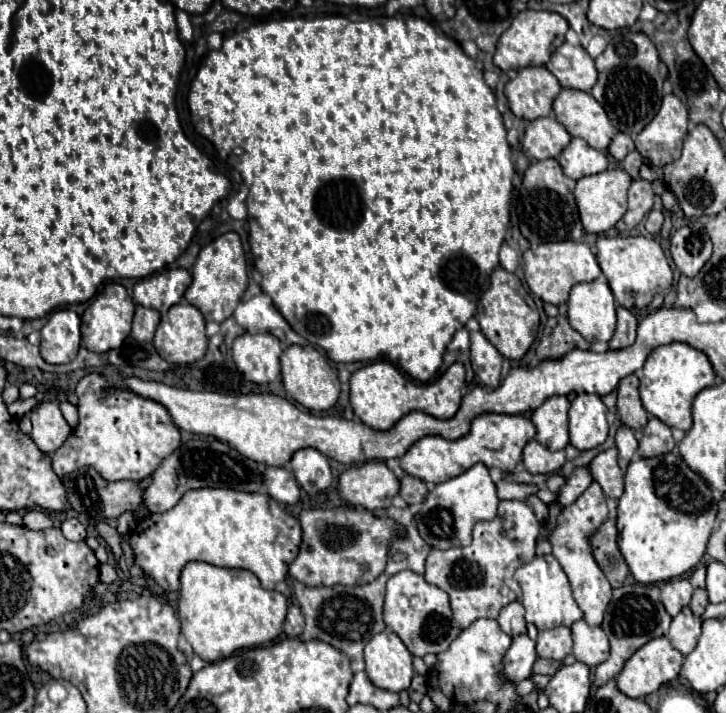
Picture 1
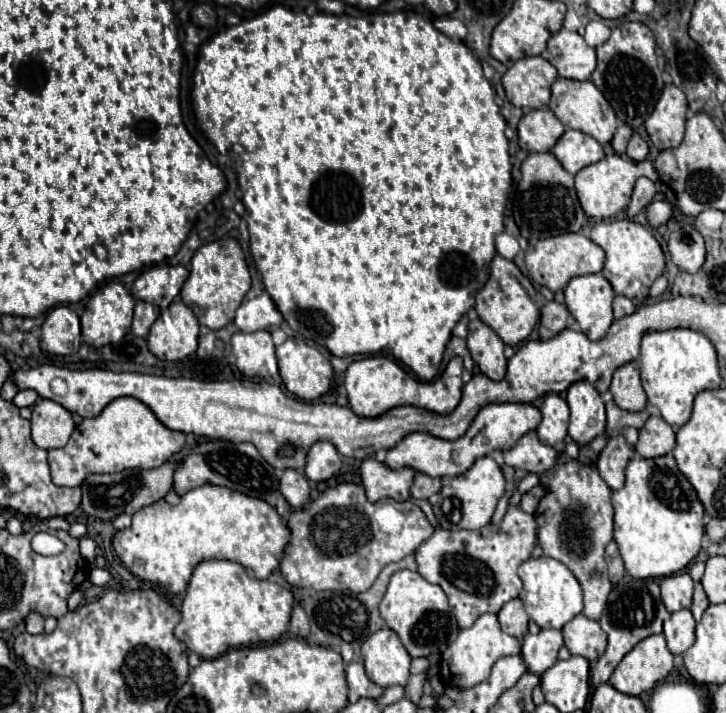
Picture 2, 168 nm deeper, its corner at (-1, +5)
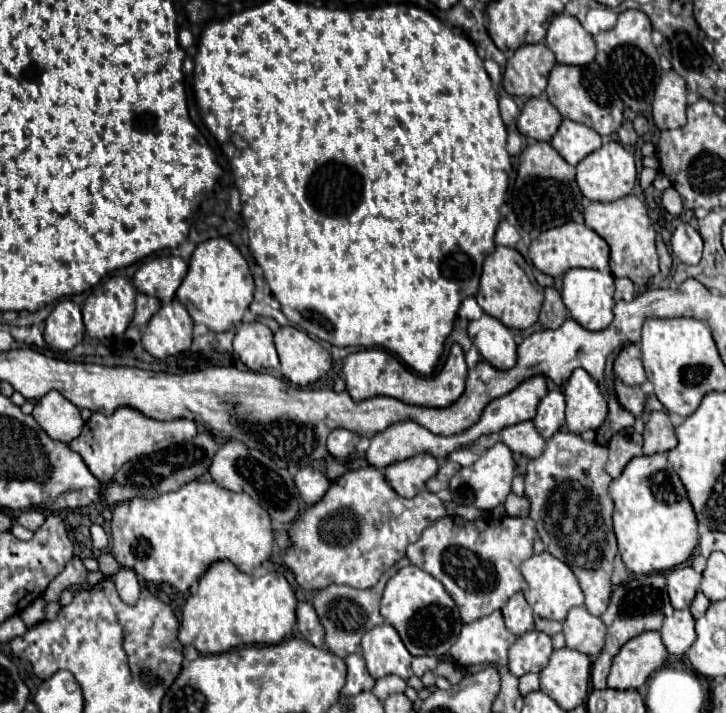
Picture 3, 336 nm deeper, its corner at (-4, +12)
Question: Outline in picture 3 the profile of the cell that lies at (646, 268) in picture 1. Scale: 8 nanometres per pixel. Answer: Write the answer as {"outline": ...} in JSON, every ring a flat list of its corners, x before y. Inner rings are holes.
{"outline":[[626,196,610,204,590,202,584,210,584,222,610,246,610,272,616,278,630,278,636,286,646,286,658,274,656,230,650,222,646,204,636,196]]}

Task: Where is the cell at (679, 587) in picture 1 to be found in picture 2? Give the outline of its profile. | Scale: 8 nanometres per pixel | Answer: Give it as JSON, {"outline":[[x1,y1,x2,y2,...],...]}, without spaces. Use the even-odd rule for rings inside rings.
{"outline":[[675,573,661,581,661,601,669,613,689,609,693,597,693,579,687,573]]}

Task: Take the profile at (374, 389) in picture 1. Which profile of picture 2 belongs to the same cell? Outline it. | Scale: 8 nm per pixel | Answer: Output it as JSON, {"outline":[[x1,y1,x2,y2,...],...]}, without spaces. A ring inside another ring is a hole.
{"outline":[[377,355,377,357,365,357,359,361,353,361,347,367,345,389,347,389,351,411,361,417,377,417,399,405,413,405,413,407,421,407,421,409,427,409,427,411,433,411,439,415,447,415,461,401,461,389,463,389,461,373,463,373,463,359,453,357,449,361,447,369,437,379,421,381,421,379,411,377,393,359]]}

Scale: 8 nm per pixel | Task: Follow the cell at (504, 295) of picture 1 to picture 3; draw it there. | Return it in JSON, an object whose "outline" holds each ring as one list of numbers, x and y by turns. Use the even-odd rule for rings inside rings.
{"outline":[[496,246,496,250,490,256,486,256,476,300,486,314,496,316,504,326,512,330,526,330,538,320,544,296,540,290,534,288,526,272,518,266,518,256,520,254,514,248,506,246]]}

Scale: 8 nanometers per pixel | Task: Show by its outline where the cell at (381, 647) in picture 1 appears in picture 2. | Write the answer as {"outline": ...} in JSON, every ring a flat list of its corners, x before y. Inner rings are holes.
{"outline":[[389,627,373,633,361,645,361,655,369,679,373,679,373,683,377,683,379,687,403,687,409,681,411,657,401,645,397,633]]}

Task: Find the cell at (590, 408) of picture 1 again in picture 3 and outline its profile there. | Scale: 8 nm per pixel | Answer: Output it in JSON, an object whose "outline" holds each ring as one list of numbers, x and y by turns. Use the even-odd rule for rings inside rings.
{"outline":[[582,368,572,372,564,384,566,396,566,426,574,434,598,430,608,414,606,400,600,394,596,380]]}

